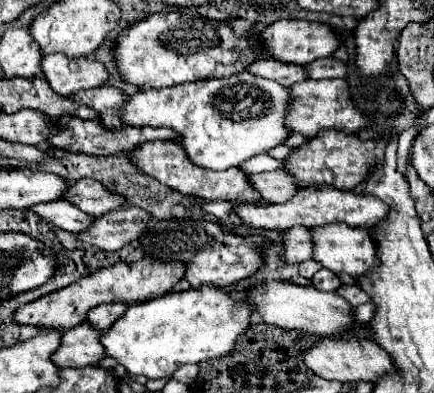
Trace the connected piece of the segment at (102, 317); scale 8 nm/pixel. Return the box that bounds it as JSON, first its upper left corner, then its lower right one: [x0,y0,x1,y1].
[88,303,126,331]

